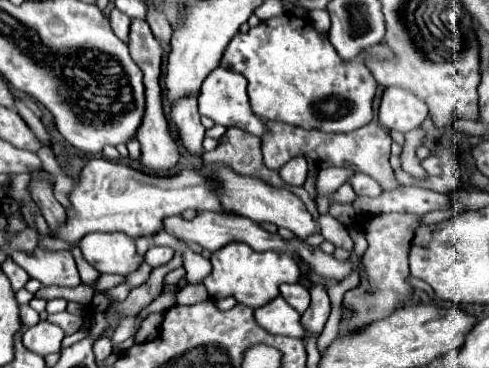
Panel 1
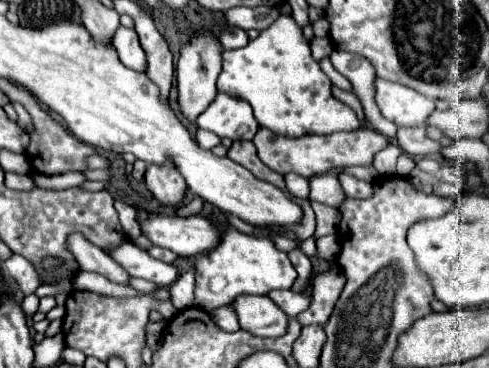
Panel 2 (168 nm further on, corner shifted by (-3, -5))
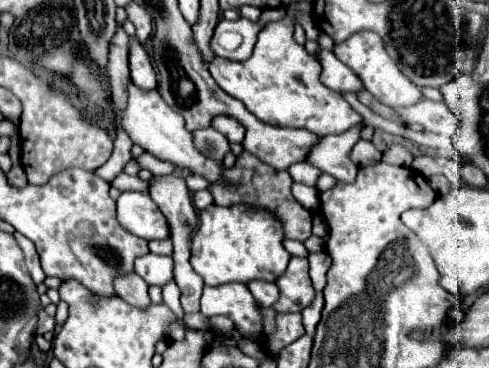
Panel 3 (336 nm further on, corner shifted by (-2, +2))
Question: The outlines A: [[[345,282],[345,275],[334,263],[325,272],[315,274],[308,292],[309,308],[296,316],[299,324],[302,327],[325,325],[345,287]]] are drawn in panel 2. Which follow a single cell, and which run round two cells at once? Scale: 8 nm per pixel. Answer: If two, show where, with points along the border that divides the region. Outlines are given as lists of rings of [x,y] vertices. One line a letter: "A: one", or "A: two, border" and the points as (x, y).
A: one

